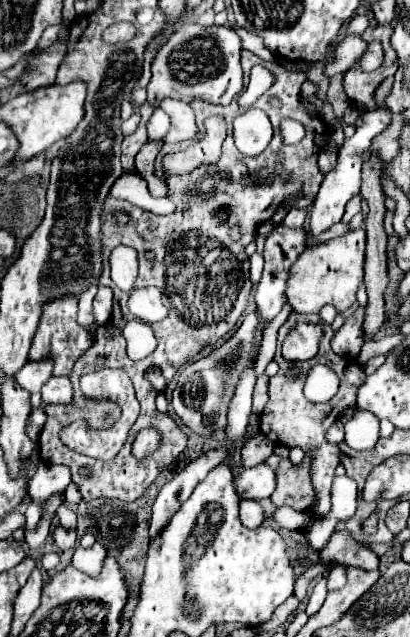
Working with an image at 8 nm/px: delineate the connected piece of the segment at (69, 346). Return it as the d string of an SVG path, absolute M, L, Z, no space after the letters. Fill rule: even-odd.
M72 295L56 299L44 307L44 315L32 341L30 359L44 359L50 355L54 359L54 375L70 375L76 359L92 345L88 331L78 325L76 315L78 315L78 299Z

